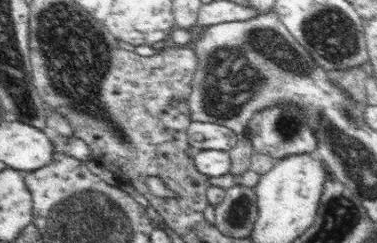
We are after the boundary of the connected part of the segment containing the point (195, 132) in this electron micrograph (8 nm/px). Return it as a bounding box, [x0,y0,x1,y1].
[186,121,239,151]

